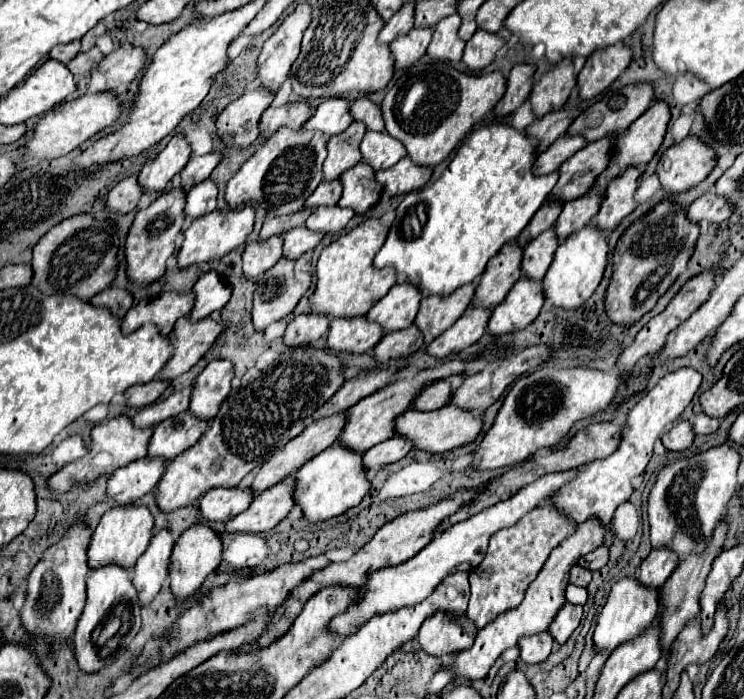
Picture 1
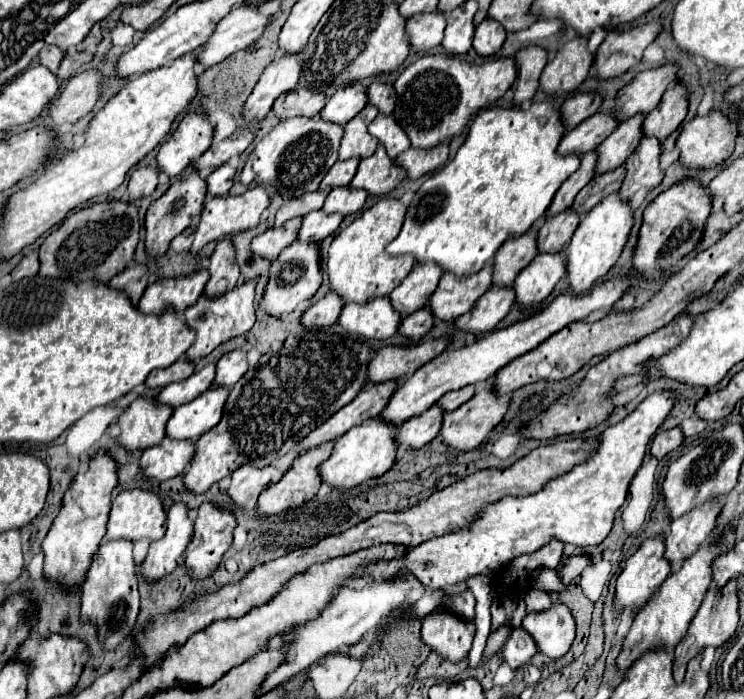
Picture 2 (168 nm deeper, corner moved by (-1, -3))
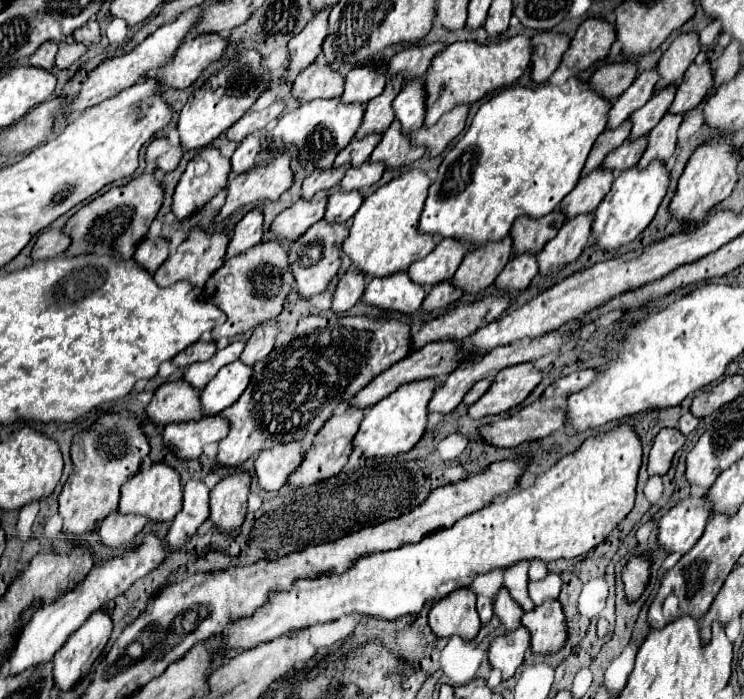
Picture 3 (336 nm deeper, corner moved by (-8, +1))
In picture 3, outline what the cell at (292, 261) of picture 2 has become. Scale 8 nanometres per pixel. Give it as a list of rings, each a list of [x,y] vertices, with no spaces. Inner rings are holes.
[[[319,220],[303,236],[295,240],[295,244],[289,250],[289,264],[291,264],[291,270],[295,270],[295,282],[297,282],[297,290],[301,296],[313,298],[329,286],[331,278],[341,268],[339,254],[341,254],[341,244],[347,236],[349,236],[347,224],[329,224],[325,220]]]

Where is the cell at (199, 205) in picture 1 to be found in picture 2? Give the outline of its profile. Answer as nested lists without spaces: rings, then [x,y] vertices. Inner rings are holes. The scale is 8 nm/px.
[[[224,164],[220,166],[218,170],[214,170],[208,178],[206,178],[206,198],[218,198],[218,196],[224,196],[228,194],[232,182],[234,182],[234,174],[236,174],[236,168],[232,164]]]

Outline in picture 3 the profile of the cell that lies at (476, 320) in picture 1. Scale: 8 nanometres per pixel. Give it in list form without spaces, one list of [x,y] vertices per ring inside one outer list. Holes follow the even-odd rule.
[[[519,254],[507,262],[501,276],[497,276],[495,284],[501,292],[517,294],[529,286],[529,282],[533,280],[533,276],[537,272],[539,272],[537,256],[535,254]]]

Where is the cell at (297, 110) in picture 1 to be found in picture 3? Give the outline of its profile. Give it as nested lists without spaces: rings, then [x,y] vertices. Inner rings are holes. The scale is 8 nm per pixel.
[[[311,64],[301,70],[293,82],[293,96],[299,102],[311,102],[315,98],[337,98],[343,94],[345,80],[331,66]]]

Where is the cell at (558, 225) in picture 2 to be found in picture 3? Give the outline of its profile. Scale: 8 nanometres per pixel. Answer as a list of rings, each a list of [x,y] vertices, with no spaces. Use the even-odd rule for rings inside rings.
[[[599,166],[593,172],[589,172],[587,176],[583,176],[579,180],[579,184],[575,186],[575,192],[571,192],[571,196],[567,196],[567,200],[563,200],[561,210],[567,218],[573,218],[577,214],[585,214],[585,212],[593,212],[601,200],[607,196],[607,192],[611,190],[615,180],[615,172]]]

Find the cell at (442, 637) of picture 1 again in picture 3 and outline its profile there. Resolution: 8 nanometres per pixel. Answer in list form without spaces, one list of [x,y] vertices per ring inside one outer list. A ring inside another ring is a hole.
[[[469,588],[455,590],[449,596],[441,598],[429,610],[429,626],[437,638],[461,636],[465,640],[473,640],[481,628],[477,610],[477,596]]]

